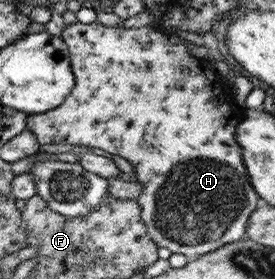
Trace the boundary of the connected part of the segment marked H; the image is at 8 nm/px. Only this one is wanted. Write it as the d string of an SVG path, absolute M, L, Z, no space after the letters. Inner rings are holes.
M96 22L92 24L67 25L61 30L59 36L67 48L69 54L69 65L74 76L73 86L69 94L55 108L40 114L27 115L25 120L25 131L31 132L38 144L73 144L73 146L89 146L89 148L99 148L103 152L108 152L119 158L124 158L131 164L136 173L134 180L143 185L141 194L135 199L140 206L140 219L146 228L151 242L159 248L167 248L171 253L183 254L187 258L191 256L201 256L206 252L211 252L217 247L227 243L238 241L245 237L247 217L257 204L258 196L251 186L247 171L241 160L241 149L234 139L237 124L248 113L244 107L236 108L232 104L232 93L224 84L223 78L219 76L213 64L209 61L191 57L185 47L183 38L178 37L175 32L162 32L155 30L150 25L145 28L124 28L123 26L102 26Z

